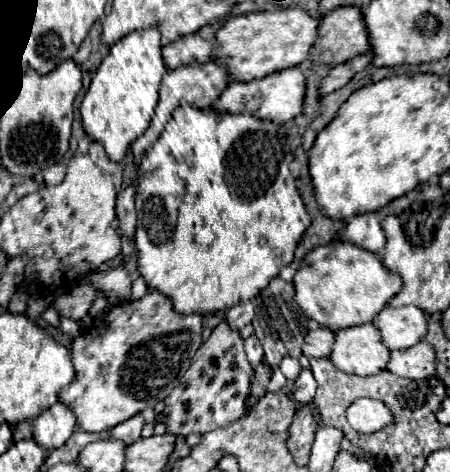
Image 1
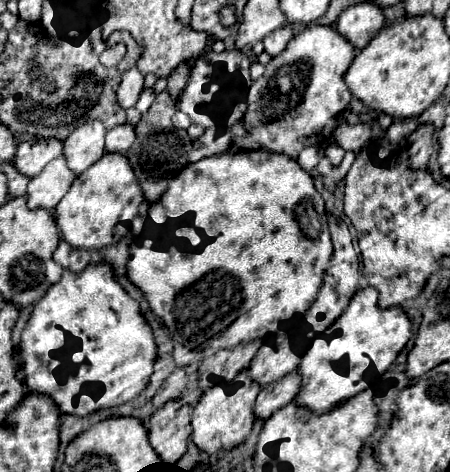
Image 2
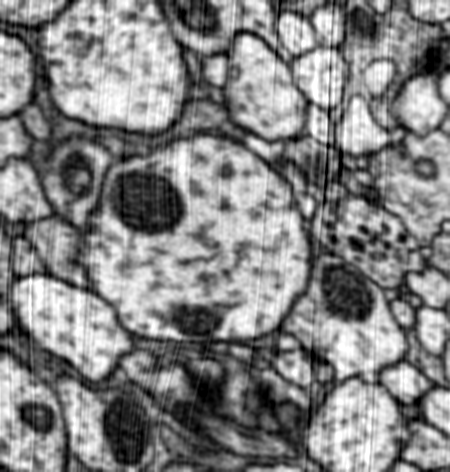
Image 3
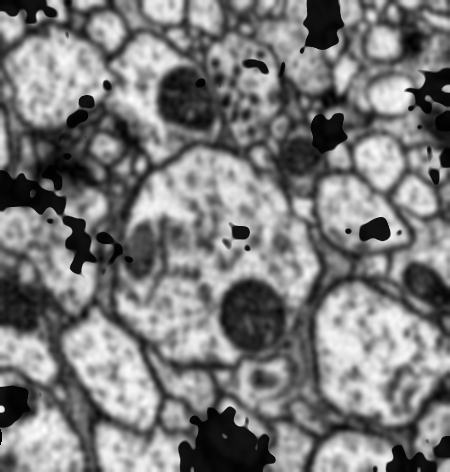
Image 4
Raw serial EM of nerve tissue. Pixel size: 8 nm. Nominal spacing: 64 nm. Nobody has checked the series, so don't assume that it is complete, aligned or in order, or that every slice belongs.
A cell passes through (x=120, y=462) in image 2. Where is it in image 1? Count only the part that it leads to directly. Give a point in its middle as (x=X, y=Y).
(x=409, y=24)

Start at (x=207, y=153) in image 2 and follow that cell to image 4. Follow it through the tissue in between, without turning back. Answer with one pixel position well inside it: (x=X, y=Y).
(x=260, y=156)

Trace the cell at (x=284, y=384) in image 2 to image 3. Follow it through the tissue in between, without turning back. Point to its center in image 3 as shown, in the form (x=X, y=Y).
(x=25, y=262)

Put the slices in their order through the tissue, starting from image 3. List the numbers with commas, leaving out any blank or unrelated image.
3, 4, 1, 2

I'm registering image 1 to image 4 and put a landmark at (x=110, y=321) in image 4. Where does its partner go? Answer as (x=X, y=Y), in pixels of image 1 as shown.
(x=130, y=139)

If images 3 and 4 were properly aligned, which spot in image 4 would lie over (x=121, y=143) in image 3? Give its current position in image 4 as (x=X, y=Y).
(x=306, y=344)

